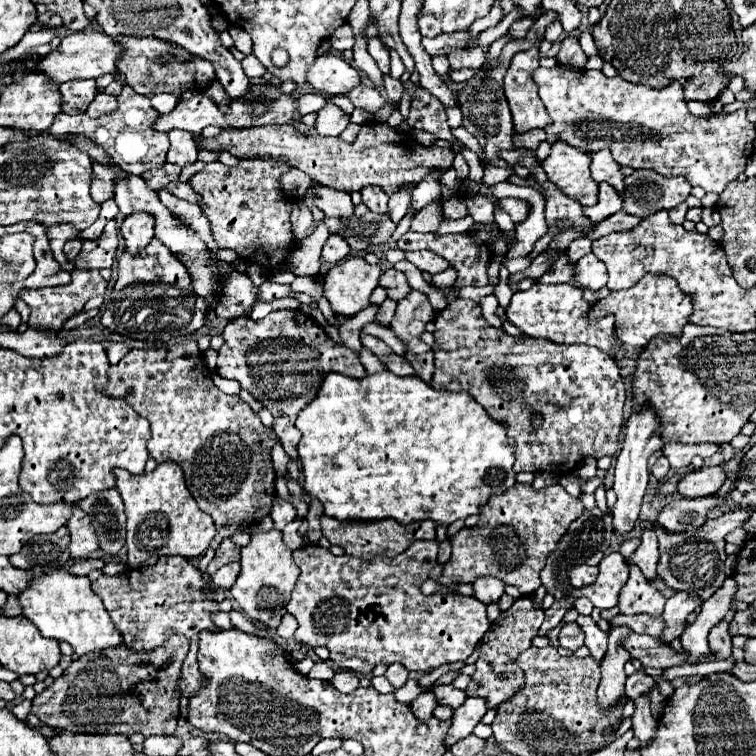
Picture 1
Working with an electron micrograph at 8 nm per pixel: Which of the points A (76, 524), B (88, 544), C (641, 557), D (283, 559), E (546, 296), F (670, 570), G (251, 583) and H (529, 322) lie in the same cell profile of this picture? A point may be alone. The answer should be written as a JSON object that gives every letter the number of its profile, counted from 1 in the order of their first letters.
{"A":1,"B":1,"C":2,"D":3,"E":4,"F":5,"G":3,"H":4}

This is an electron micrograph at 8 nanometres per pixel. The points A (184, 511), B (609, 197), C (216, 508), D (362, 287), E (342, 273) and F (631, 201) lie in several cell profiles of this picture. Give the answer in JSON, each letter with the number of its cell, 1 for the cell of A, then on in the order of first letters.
{"A":1,"B":2,"C":3,"D":4,"E":4,"F":5}

